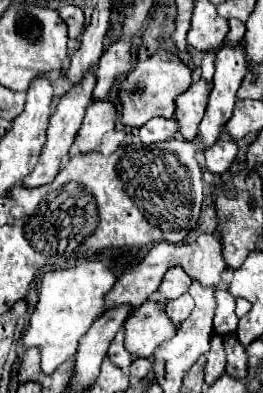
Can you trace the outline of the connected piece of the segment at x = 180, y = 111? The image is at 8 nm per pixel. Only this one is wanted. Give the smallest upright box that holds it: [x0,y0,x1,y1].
[175,80,211,140]

